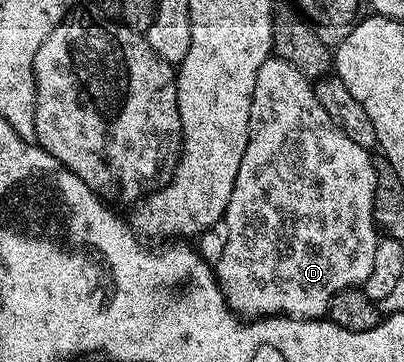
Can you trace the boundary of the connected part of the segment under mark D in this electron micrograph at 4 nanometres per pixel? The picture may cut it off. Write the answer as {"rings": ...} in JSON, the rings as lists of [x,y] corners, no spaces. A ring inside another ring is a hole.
{"rings":[[[272,58],[264,62],[261,70],[257,72],[257,86],[253,86],[253,98],[251,99],[251,109],[249,110],[249,142],[245,146],[245,158],[241,158],[241,170],[237,170],[237,182],[233,186],[233,194],[229,198],[229,206],[227,207],[227,215],[225,223],[229,230],[229,242],[225,246],[225,254],[221,254],[221,258],[214,265],[215,275],[218,279],[219,286],[223,290],[224,296],[228,297],[230,303],[237,309],[238,315],[243,318],[262,318],[264,316],[291,316],[294,320],[317,320],[328,315],[331,307],[331,299],[341,290],[346,288],[358,288],[363,285],[365,278],[369,278],[369,270],[373,270],[373,254],[375,253],[375,245],[377,243],[377,229],[375,227],[375,219],[373,218],[373,194],[375,193],[375,161],[372,153],[366,148],[357,146],[357,142],[353,142],[353,138],[349,138],[336,124],[335,119],[325,110],[325,106],[321,106],[321,102],[317,98],[312,81],[301,74],[301,70],[297,70],[297,66],[293,66],[289,62]]]}

